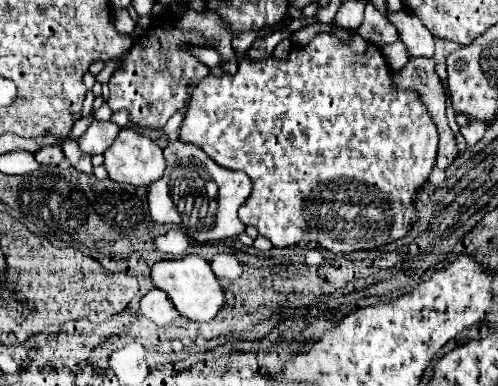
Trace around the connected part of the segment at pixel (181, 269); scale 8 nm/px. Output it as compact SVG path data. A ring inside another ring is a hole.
M188 254L178 260L162 260L152 266L152 280L160 290L164 290L170 296L176 310L194 322L212 320L226 302L224 290L222 290L218 278L214 276L210 262L204 260L202 256Z

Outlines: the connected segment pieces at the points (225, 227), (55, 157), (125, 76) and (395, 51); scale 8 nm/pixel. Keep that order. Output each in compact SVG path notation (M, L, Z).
M178 140L164 148L164 160L164 176L148 188L152 222L180 226L186 230L186 236L196 242L218 242L236 238L244 232L246 226L238 218L238 208L246 202L252 190L252 182L246 174L226 170L214 164L200 148Z
M46 146L46 148L38 150L34 154L34 158L42 166L56 166L56 164L60 164L64 160L64 154L62 154L60 146Z
M182 4L178 12L162 12L152 16L150 28L138 36L134 46L128 50L128 54L122 58L120 66L114 70L108 88L110 98L108 106L112 112L126 110L130 116L130 122L140 128L156 128L160 130L180 108L184 108L188 100L188 86L200 84L202 78L210 74L210 68L202 64L194 54L190 54L184 46L202 46L212 48L214 40L206 38L202 32L196 30L178 30L176 22L184 16L188 8Z
M398 40L394 44L388 44L388 46L382 46L382 54L384 54L384 58L386 58L386 62L390 64L392 70L402 70L408 62L406 46L402 44L402 40Z

